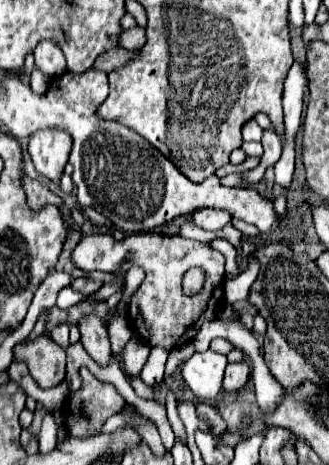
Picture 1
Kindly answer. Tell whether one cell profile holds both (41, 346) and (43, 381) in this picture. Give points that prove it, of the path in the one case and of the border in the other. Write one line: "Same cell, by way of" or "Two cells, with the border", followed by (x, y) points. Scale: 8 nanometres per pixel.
Same cell, by way of (46, 364)

